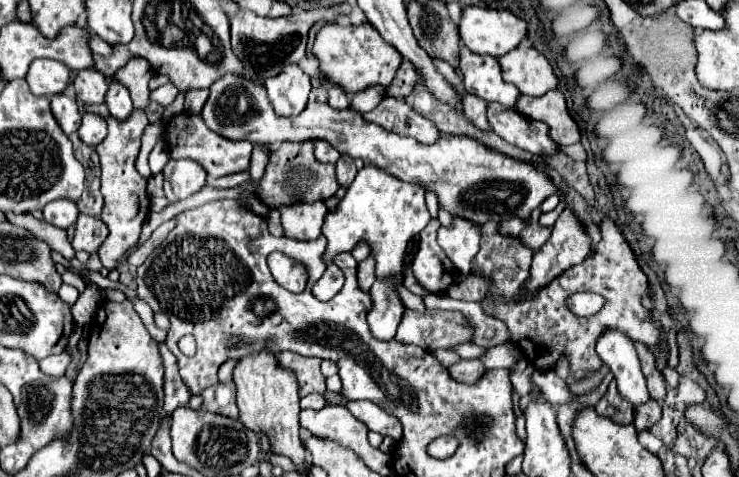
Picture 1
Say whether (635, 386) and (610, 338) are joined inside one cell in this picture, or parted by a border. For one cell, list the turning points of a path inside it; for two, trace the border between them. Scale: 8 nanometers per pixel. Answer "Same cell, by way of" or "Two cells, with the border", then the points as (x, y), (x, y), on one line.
Same cell, by way of (635, 377), (619, 344)

